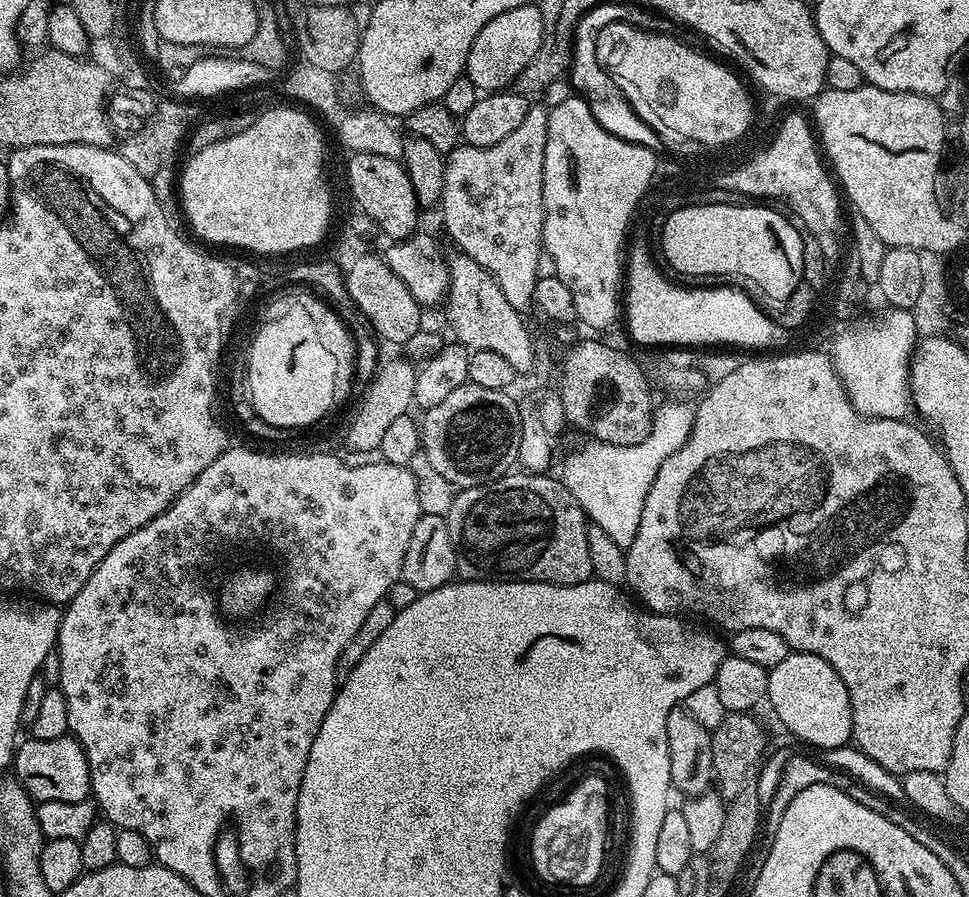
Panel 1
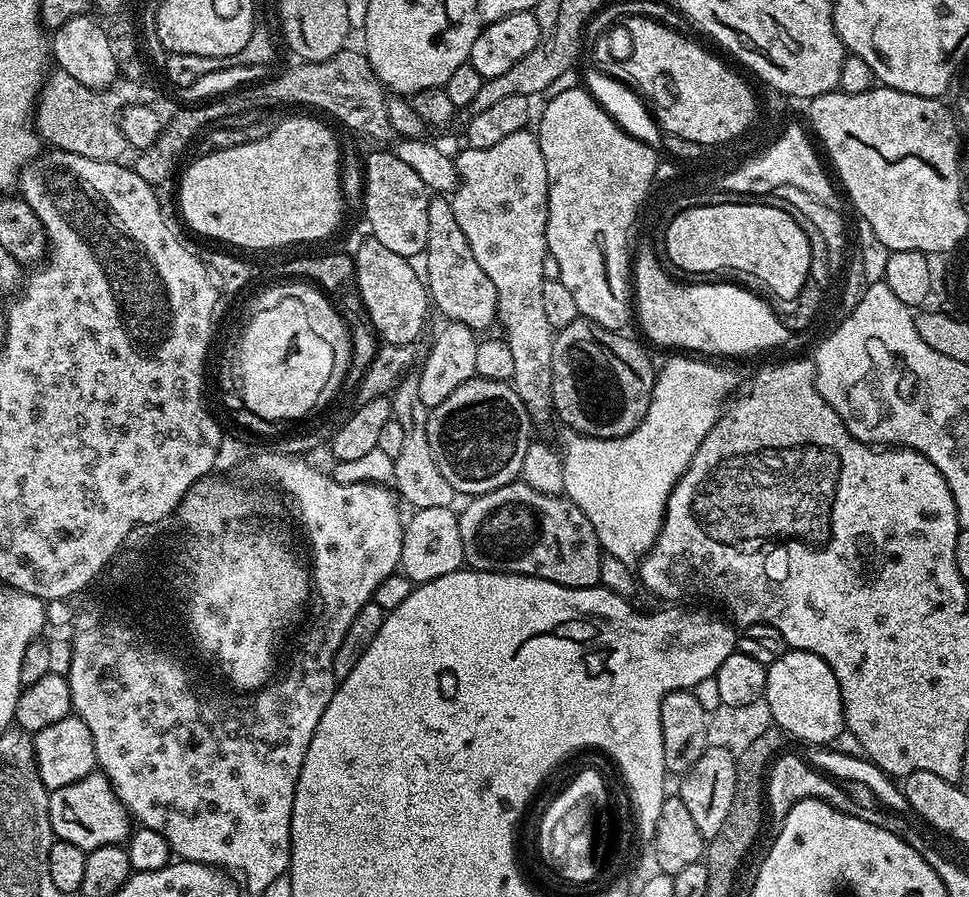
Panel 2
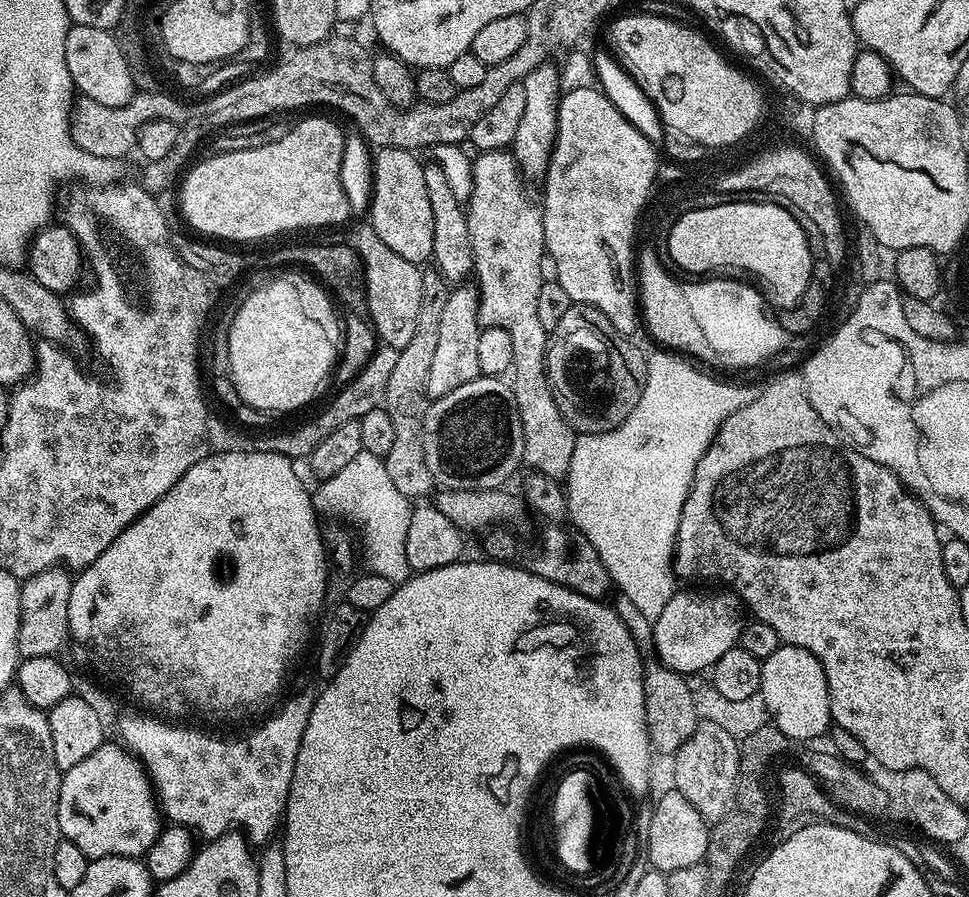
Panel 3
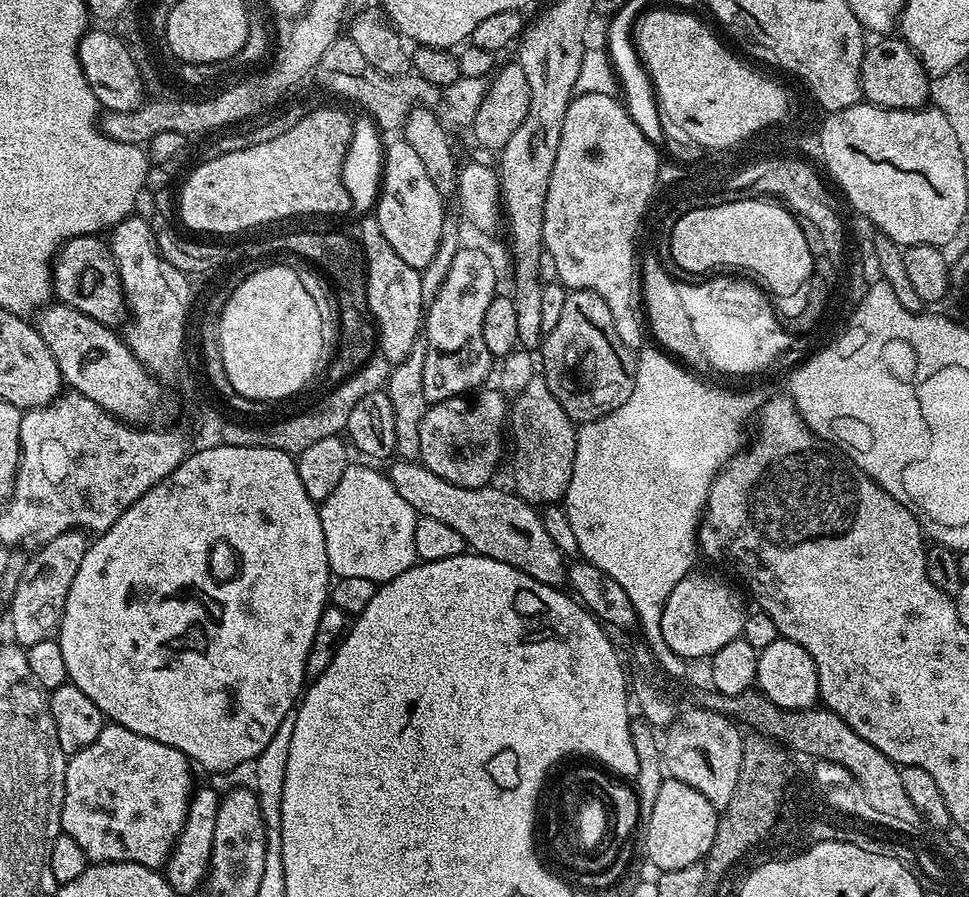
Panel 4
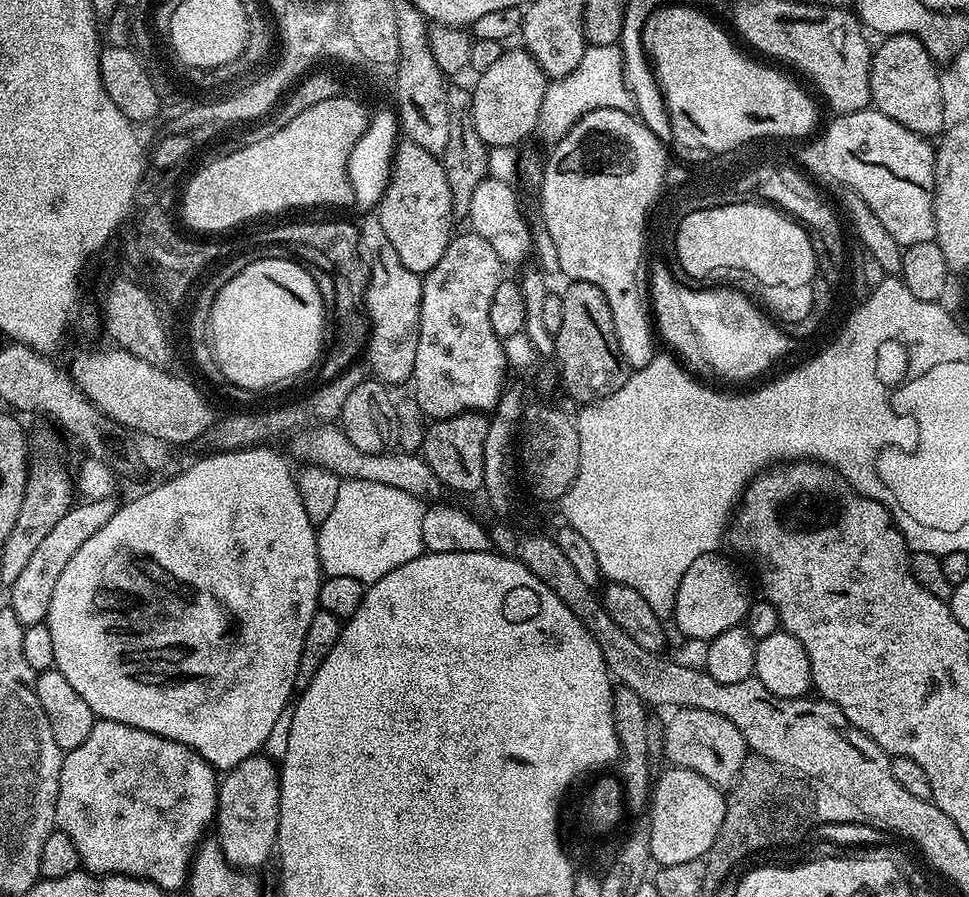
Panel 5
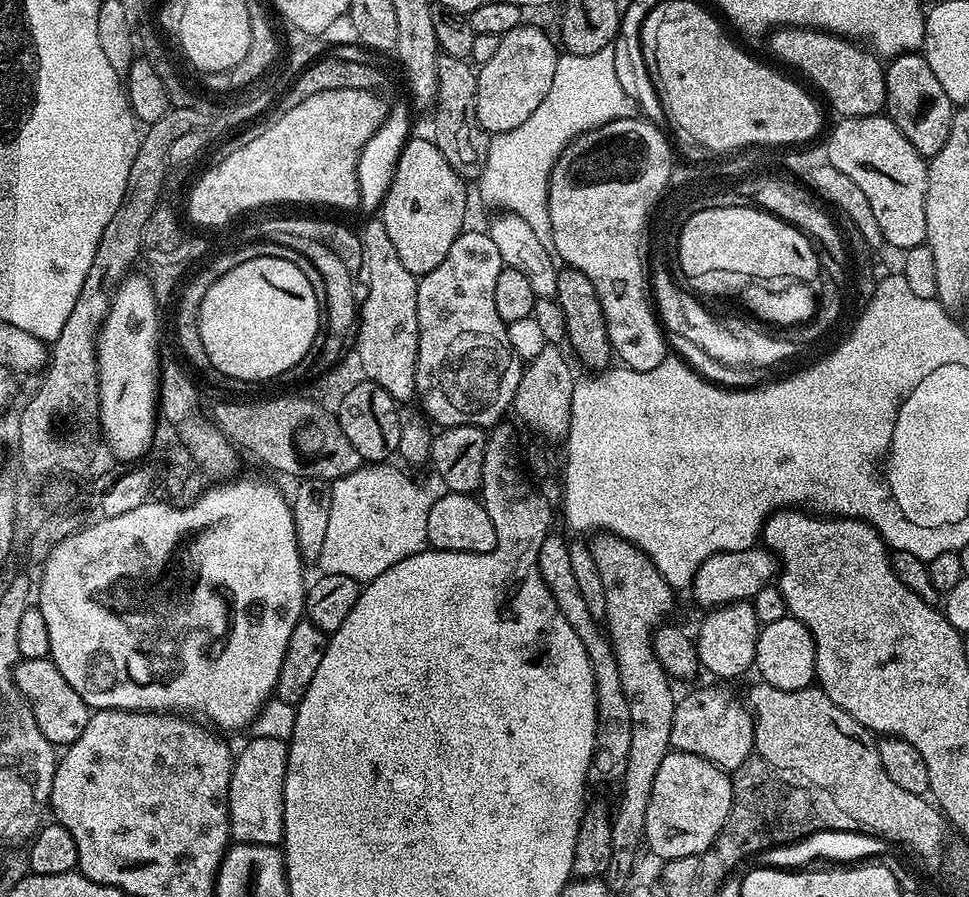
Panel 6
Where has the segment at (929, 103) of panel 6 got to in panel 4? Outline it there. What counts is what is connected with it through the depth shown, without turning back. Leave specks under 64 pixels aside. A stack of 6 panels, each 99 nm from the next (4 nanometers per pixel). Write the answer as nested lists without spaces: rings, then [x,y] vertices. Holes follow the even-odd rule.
[[[902,38],[877,39],[864,50],[860,67],[860,91],[863,99],[880,108],[923,108],[930,100],[930,77],[918,54]]]

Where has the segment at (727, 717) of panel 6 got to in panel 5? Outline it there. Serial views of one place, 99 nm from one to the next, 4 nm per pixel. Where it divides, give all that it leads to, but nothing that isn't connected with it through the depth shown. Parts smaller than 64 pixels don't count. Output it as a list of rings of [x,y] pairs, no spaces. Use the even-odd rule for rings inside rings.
[[[678,708],[671,713],[668,725],[662,728],[662,753],[669,765],[694,770],[702,774],[711,784],[731,785],[746,755],[746,745],[738,726],[722,714],[710,714],[710,710],[697,708]]]

